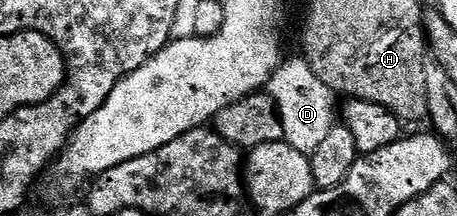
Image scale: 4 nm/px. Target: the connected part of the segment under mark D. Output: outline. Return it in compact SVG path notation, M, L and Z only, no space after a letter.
M301 57L287 58L272 73L268 84L268 94L278 107L284 125L284 140L305 155L313 155L324 141L328 129L336 126L336 96L333 91L312 73L312 69Z

